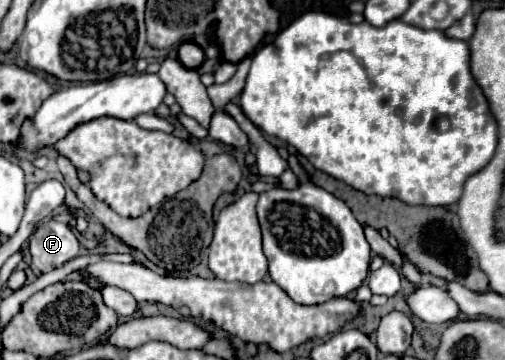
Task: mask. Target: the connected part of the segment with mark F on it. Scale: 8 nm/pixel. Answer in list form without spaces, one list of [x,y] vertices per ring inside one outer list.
[[[44,221],[30,237],[32,265],[42,273],[62,267],[80,255],[80,243],[66,223]]]

